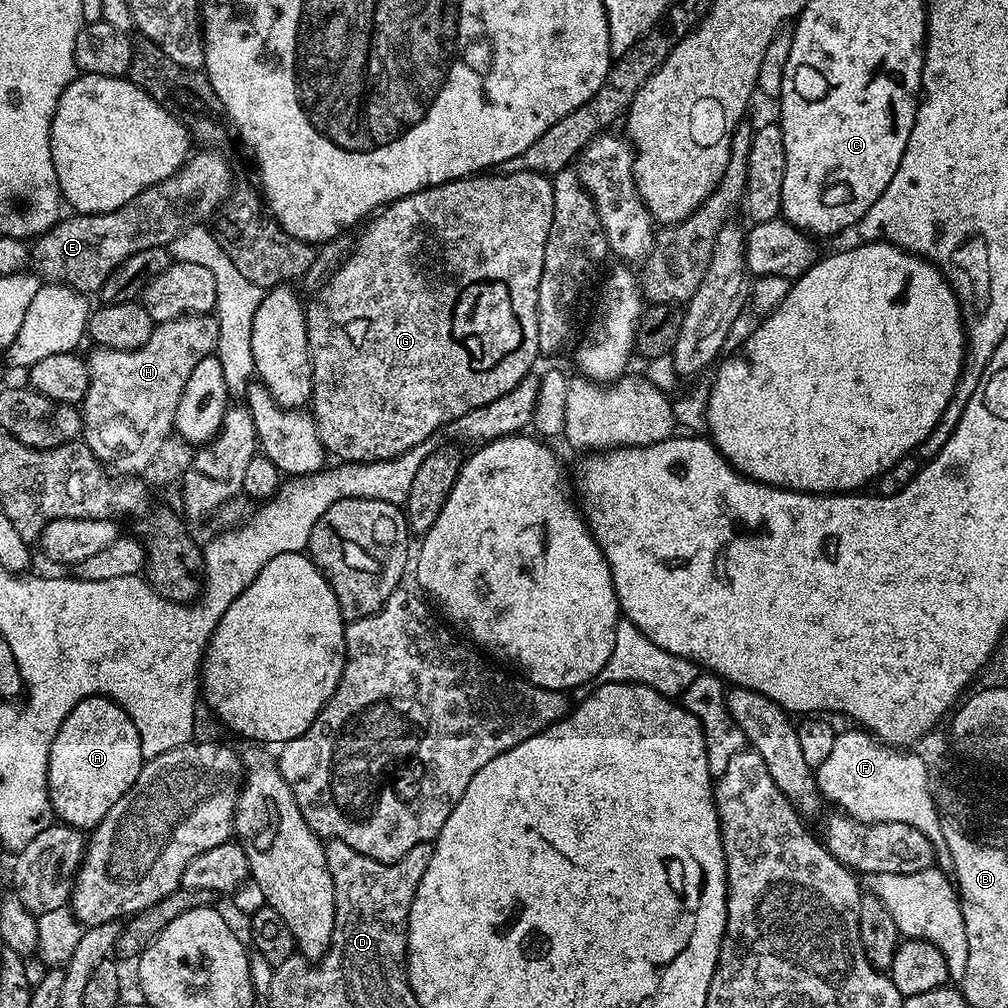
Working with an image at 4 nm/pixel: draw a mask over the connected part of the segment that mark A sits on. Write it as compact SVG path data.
M91 696L82 702L78 702L78 706L74 706L74 710L70 710L70 714L62 722L58 734L54 734L54 742L48 748L48 797L52 803L53 813L69 828L79 828L81 830L97 828L102 822L102 818L106 818L106 814L110 814L110 806L114 806L114 802L118 802L118 798L122 798L122 794L126 794L126 790L130 790L130 786L134 786L144 762L142 742L138 738L138 730L132 719L126 714L126 710L119 708L116 701L110 700L106 696Z

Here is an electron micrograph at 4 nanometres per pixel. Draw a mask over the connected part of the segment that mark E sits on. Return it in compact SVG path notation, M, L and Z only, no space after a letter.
M220 150L200 151L204 152L193 151L173 176L142 190L142 194L118 210L68 214L72 216L65 215L57 220L48 231L35 237L32 260L39 268L37 271L47 281L94 294L126 258L147 248L171 245L178 233L199 221L196 220L199 216L211 217L228 199L234 175L227 158L216 152Z

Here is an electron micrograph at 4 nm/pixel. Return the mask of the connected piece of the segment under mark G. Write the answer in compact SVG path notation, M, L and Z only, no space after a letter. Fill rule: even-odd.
M503 170L493 171L491 174L473 174L471 176L462 176L458 180L447 180L444 184L435 184L432 188L423 188L409 196L403 196L400 200L396 200L377 211L375 215L367 221L368 225L364 228L364 233L360 236L360 241L355 241L354 247L344 258L344 263L333 272L332 277L315 293L316 296L312 301L306 304L306 319L308 321L308 349L312 355L312 399L310 401L310 411L314 419L316 419L316 429L318 430L318 438L322 442L325 453L329 457L337 456L337 461L351 462L353 464L371 464L374 460L394 460L397 456L408 452L414 446L418 446L423 440L431 440L439 433L447 424L451 424L454 420L460 420L462 414L466 414L470 410L474 410L478 406L486 406L490 402L494 402L494 398L502 398L510 390L514 390L514 386L518 386L518 382L522 382L524 376L529 375L533 371L532 363L541 355L538 342L538 284L542 279L542 266L546 258L546 238L550 238L550 222L554 222L554 190L549 177L543 176L540 172L510 172ZM476 268L484 268L486 276L476 276ZM464 276L476 276L476 280L468 280L468 284L464 284ZM470 292L490 292L490 296L505 296L508 294L508 314L500 312L496 306L504 306L506 300L488 300L490 306L494 310L490 310L490 314L472 314L474 310L470 310L468 314L468 294Z

